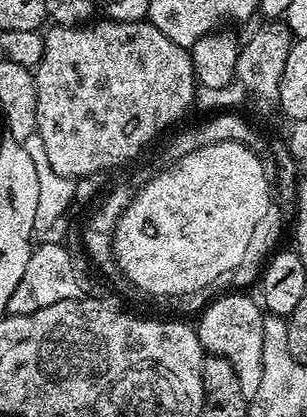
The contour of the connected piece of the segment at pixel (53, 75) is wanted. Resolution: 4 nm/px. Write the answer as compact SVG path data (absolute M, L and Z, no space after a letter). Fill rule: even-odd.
M96 19L90 26L51 26L51 29L48 27L43 37L43 56L40 58L38 67L34 69L37 86L37 122L39 123L37 135L41 138L41 142L45 142L45 154L49 158L49 166L58 176L78 178L93 174L95 171L107 172L118 164L133 159L158 132L163 132L170 124L177 123L186 114L187 107L190 104L194 105L197 100L197 68L191 65L192 53L188 49L177 46L169 38L165 38L165 34L161 34L161 30L157 30L157 26L153 26L146 19L102 19Z

